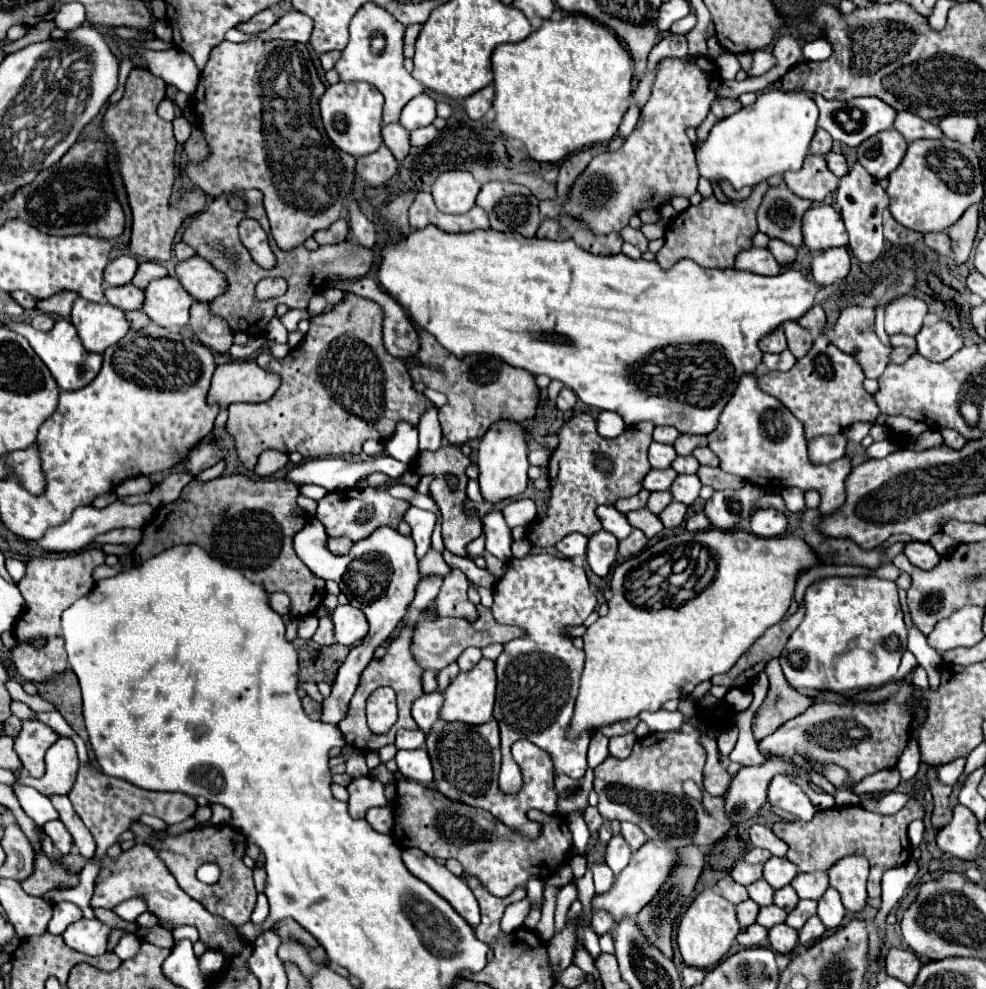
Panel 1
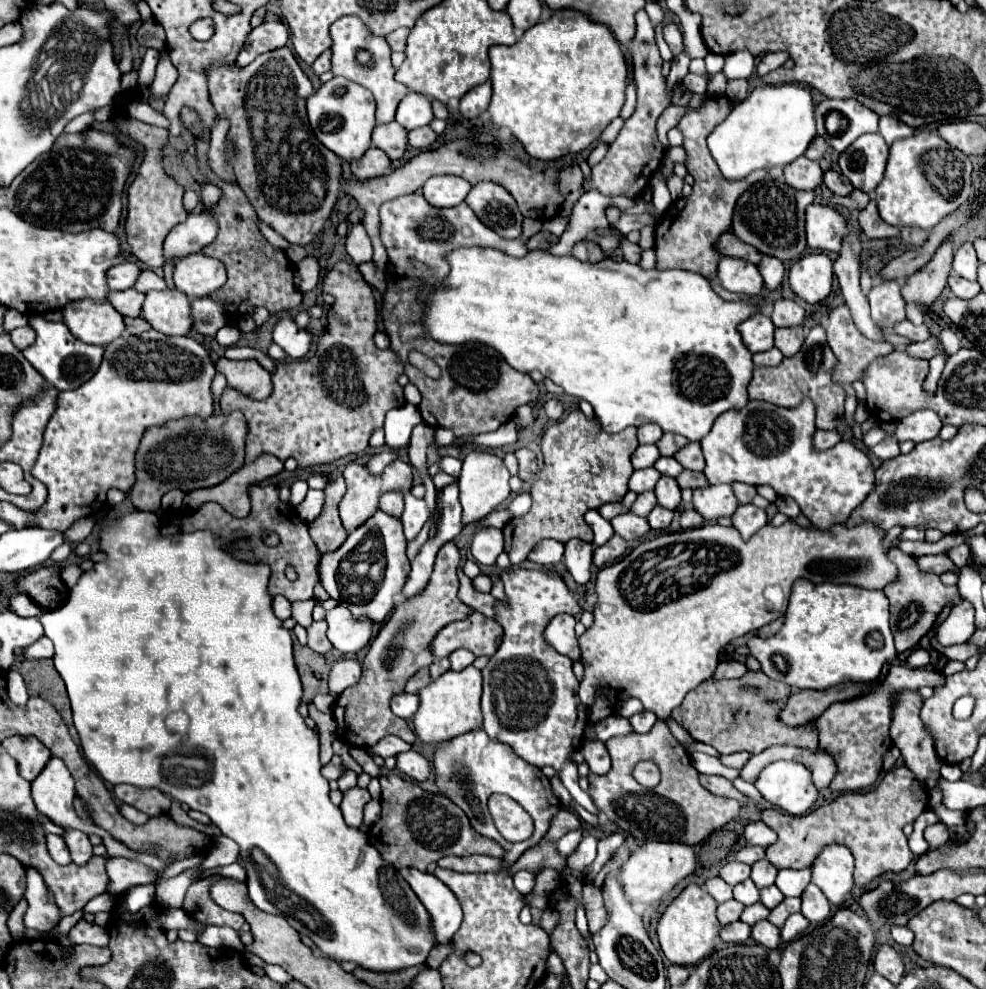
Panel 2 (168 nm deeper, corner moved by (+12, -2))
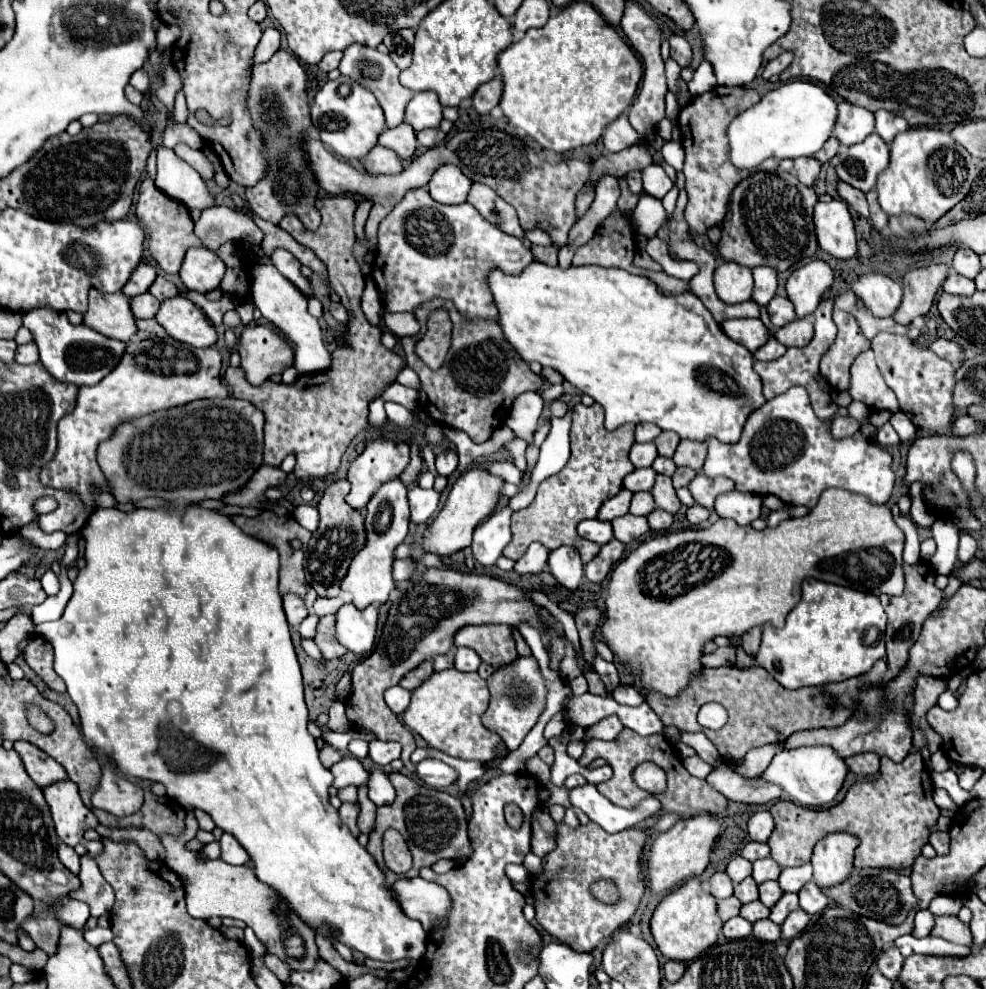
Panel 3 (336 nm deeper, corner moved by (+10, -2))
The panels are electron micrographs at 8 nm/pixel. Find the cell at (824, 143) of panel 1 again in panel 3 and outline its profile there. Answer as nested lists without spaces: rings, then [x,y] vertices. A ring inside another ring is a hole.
[[[830,137],[830,139],[824,143],[824,147],[822,147],[814,157],[816,157],[818,161],[822,161],[822,163],[824,163],[824,161],[830,161],[830,159],[836,155],[838,145],[840,145],[840,143],[838,143],[834,137]]]

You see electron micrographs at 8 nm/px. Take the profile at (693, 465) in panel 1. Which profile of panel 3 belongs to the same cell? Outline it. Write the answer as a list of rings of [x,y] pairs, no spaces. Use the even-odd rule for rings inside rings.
[[[658,457],[656,461],[654,461],[654,465],[652,465],[652,469],[656,471],[656,473],[664,473],[664,475],[674,475],[674,471],[676,471],[676,465],[674,465],[674,461],[672,459],[668,459],[668,457]]]

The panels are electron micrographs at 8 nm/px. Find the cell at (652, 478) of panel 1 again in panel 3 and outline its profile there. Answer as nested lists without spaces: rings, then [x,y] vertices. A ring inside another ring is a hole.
[[[634,469],[630,475],[626,475],[626,489],[630,489],[632,493],[636,491],[650,491],[654,487],[656,481],[656,471],[650,469]]]

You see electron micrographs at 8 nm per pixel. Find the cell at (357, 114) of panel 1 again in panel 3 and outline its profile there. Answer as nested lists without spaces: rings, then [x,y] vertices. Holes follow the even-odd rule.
[[[340,75],[334,81],[328,81],[314,97],[312,103],[312,125],[320,131],[320,141],[332,149],[336,155],[344,159],[362,159],[378,141],[380,131],[384,131],[384,113],[378,105],[376,97],[364,89],[362,85],[354,83],[352,79]],[[348,85],[348,95],[340,95],[338,89]]]

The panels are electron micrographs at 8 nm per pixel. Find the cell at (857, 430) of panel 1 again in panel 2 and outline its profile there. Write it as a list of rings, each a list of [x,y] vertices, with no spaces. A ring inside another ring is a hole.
[[[840,305],[840,307],[836,307],[836,309],[830,311],[828,323],[826,323],[826,333],[828,333],[828,345],[830,345],[832,353],[836,355],[836,367],[834,367],[834,371],[832,371],[832,379],[834,379],[834,383],[842,385],[842,389],[846,391],[846,415],[844,415],[844,421],[846,421],[848,427],[852,427],[852,423],[854,423],[854,411],[856,411],[856,405],[858,405],[856,393],[854,393],[854,389],[852,389],[852,383],[862,377],[864,369],[866,369],[876,357],[890,353],[894,347],[890,347],[890,343],[874,343],[874,341],[866,339],[866,337],[856,329],[856,325],[854,325],[854,321],[852,321],[850,311],[848,311],[846,305]]]

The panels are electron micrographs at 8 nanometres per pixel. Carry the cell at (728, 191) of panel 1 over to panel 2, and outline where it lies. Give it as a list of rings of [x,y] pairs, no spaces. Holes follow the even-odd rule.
[[[672,147],[672,149],[664,155],[661,173],[666,182],[669,176],[674,173],[673,169],[676,163],[686,163],[686,153],[684,153],[682,147]]]

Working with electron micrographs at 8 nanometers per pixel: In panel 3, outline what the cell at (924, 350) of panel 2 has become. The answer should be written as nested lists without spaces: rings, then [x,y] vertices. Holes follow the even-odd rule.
[[[936,339],[936,341],[932,341],[932,343],[928,345],[928,349],[934,351],[938,357],[950,361],[950,363],[956,363],[956,361],[958,361],[958,365],[960,365],[960,361],[964,359],[962,347],[956,345],[954,341],[948,341],[948,339]]]

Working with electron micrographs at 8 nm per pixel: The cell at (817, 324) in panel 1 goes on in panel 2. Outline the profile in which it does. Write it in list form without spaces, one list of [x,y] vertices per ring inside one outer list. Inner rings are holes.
[[[778,299],[774,303],[774,311],[772,311],[772,323],[774,327],[794,327],[794,325],[802,325],[804,321],[804,309],[790,301],[790,299]]]

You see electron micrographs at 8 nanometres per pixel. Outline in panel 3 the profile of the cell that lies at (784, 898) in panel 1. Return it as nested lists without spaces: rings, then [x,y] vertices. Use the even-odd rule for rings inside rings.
[[[768,881],[768,883],[762,883],[760,887],[758,887],[758,891],[760,891],[760,901],[766,905],[766,907],[772,907],[780,897],[782,897],[782,889],[780,889],[780,885],[778,885],[778,881]]]

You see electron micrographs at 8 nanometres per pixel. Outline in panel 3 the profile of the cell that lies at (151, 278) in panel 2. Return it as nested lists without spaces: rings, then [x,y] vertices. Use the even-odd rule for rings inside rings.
[[[158,277],[152,285],[150,285],[150,289],[148,289],[158,301],[162,301],[162,299],[168,299],[168,297],[174,297],[176,293],[178,293],[178,289],[176,289],[176,285],[174,283],[170,283],[170,281],[166,281],[164,277]]]

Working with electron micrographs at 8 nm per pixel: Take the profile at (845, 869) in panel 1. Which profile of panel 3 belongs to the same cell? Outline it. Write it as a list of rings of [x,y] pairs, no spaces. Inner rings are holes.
[[[832,833],[820,839],[814,847],[812,867],[818,887],[834,887],[844,883],[852,873],[852,859],[858,839],[848,833]]]

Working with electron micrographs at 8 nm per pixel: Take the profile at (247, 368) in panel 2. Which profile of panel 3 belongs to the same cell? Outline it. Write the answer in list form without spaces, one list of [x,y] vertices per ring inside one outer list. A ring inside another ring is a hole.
[[[246,325],[240,335],[240,367],[246,373],[248,383],[260,385],[266,377],[282,373],[292,365],[292,349],[288,343],[264,325]]]

